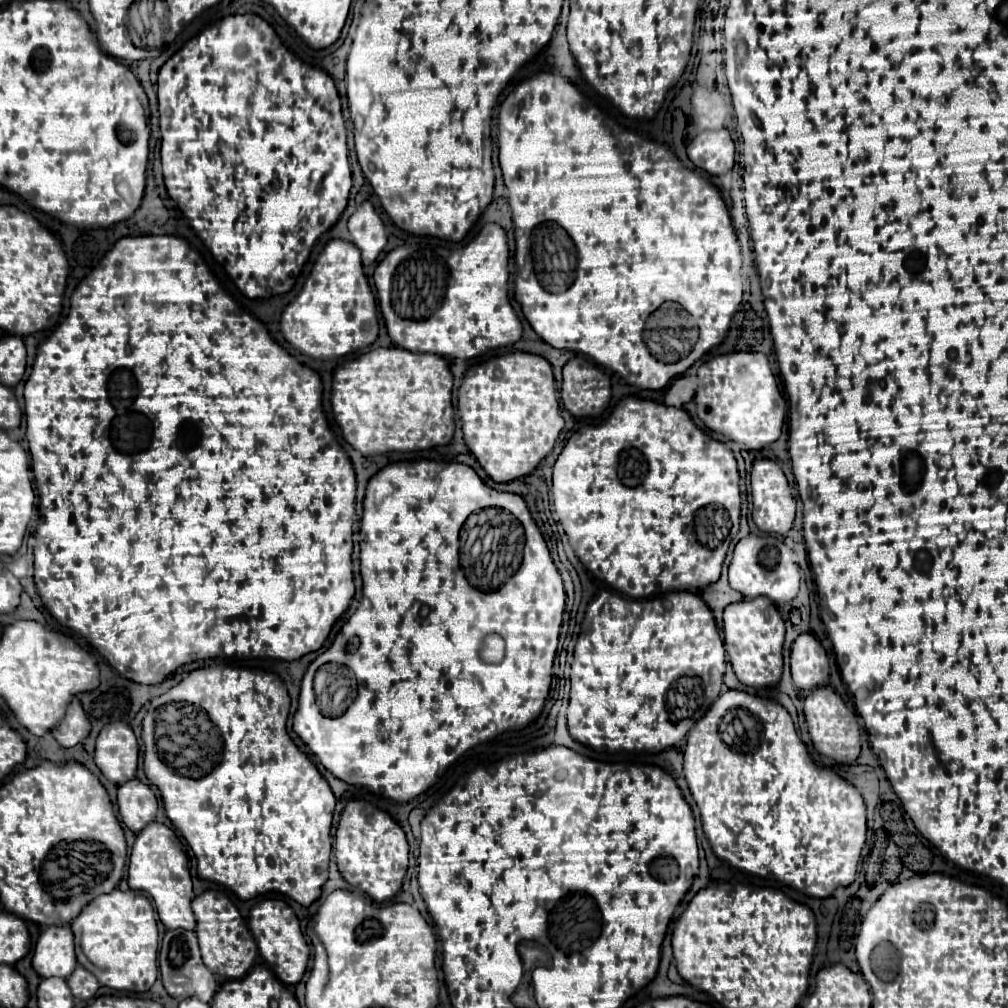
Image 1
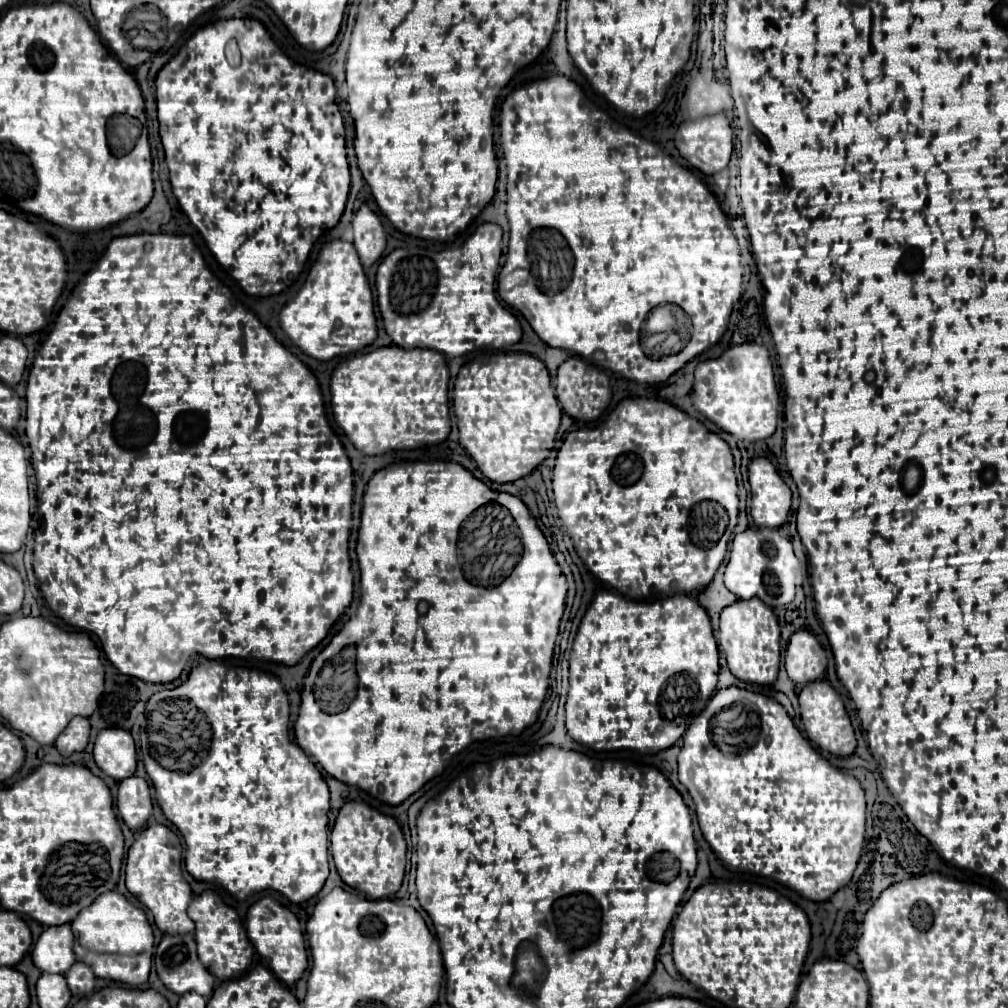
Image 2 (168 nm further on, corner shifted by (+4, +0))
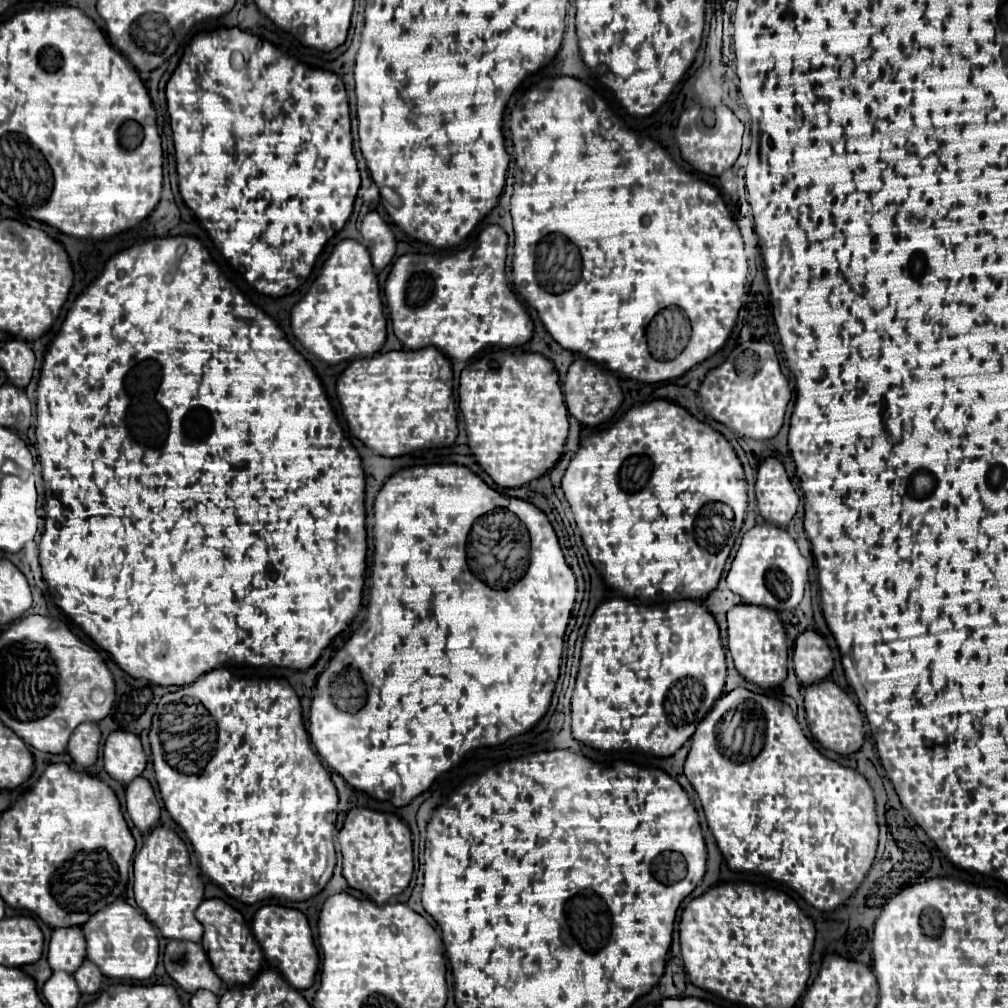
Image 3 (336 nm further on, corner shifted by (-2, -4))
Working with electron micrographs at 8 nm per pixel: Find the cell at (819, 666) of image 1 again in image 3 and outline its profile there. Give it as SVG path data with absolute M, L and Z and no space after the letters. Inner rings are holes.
M806 630L794 644L794 672L804 686L824 680L834 668L832 652L818 632Z

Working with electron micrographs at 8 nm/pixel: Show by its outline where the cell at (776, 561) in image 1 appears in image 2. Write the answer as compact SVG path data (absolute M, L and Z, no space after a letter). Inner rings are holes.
M746 528L732 540L730 560L724 572L724 586L734 592L740 600L750 600L758 596L770 608L788 604L796 594L796 572L798 558L794 556L790 540L778 534L774 528Z

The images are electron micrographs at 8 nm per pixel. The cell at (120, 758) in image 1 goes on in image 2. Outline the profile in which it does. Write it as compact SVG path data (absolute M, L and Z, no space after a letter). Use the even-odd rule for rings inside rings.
M104 728L94 742L94 760L102 772L114 780L124 780L136 772L136 744L122 728Z

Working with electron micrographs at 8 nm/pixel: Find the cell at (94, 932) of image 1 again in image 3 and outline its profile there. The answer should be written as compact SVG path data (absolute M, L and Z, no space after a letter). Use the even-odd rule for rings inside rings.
M124 900L104 906L82 926L86 938L86 956L108 978L148 980L158 964L158 936L148 918Z

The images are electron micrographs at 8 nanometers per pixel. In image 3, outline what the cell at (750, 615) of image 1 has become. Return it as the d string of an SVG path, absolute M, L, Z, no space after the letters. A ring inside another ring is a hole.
M738 604L728 612L728 650L736 670L760 688L776 688L786 680L788 646L786 632L776 610L754 604Z

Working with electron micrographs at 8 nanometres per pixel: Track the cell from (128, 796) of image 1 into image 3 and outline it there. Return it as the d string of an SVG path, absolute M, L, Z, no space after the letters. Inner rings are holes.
M134 778L126 786L126 812L142 834L150 832L152 826L158 822L160 806L152 784L146 778Z

